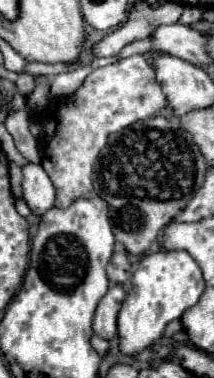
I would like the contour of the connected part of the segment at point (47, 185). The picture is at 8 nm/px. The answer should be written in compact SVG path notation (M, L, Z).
M26 163L22 167L22 173L24 173L22 191L26 203L30 205L32 213L44 215L44 211L48 211L54 205L54 185L48 173L38 163Z

